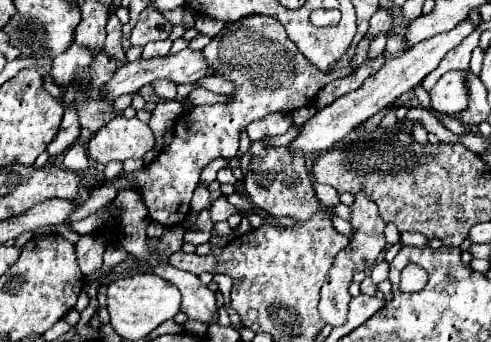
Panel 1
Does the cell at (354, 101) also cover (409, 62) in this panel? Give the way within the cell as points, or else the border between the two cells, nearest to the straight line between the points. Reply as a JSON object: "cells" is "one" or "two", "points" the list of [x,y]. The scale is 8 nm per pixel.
{"cells":"one","points":[[382,80]]}

